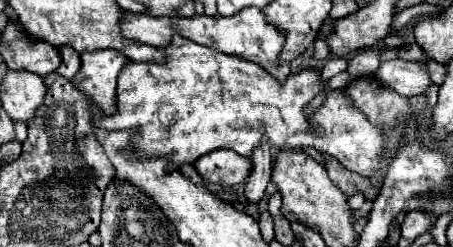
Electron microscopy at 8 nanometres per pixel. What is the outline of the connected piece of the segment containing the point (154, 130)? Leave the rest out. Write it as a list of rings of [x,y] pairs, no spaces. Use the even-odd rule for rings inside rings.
[[[174,35],[172,37],[171,45],[165,47],[165,55],[167,55],[165,65],[157,65],[157,63],[129,63],[129,65],[119,73],[119,79],[117,79],[117,113],[111,115],[111,117],[105,117],[105,119],[101,119],[101,121],[97,121],[97,127],[99,127],[99,129],[107,129],[107,131],[109,131],[109,129],[111,129],[111,131],[113,131],[113,129],[137,129],[137,137],[133,137],[133,147],[137,149],[139,155],[145,155],[145,157],[167,155],[167,157],[171,159],[169,169],[179,169],[181,165],[193,163],[193,161],[197,161],[201,155],[211,153],[211,151],[215,151],[215,149],[233,149],[235,153],[249,157],[255,147],[261,147],[263,137],[267,137],[269,145],[275,147],[275,149],[279,149],[279,151],[287,151],[287,149],[293,151],[293,149],[297,149],[297,147],[299,147],[299,149],[315,147],[317,151],[329,153],[329,155],[335,157],[343,167],[347,167],[349,171],[355,171],[355,173],[359,173],[359,175],[363,175],[363,177],[371,177],[371,175],[383,171],[385,145],[387,145],[387,139],[389,139],[389,137],[387,137],[387,133],[383,131],[383,125],[373,125],[369,119],[365,119],[365,113],[361,113],[361,109],[357,109],[357,107],[353,105],[351,97],[347,95],[349,83],[347,83],[345,87],[341,87],[341,89],[329,89],[329,87],[327,87],[329,81],[325,81],[325,79],[321,77],[321,71],[317,71],[317,69],[303,69],[303,71],[299,71],[299,73],[289,75],[287,81],[281,83],[281,81],[277,81],[273,75],[269,75],[263,67],[259,67],[257,63],[249,63],[249,61],[243,61],[243,59],[233,57],[233,55],[217,53],[215,49],[209,49],[209,47],[205,47],[205,45],[197,45],[197,43],[185,39],[180,35]],[[319,93],[325,93],[325,101],[321,103],[321,107],[315,109],[313,115],[307,115],[307,113],[305,113],[307,105],[309,105]]]

